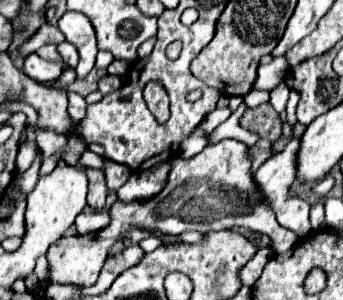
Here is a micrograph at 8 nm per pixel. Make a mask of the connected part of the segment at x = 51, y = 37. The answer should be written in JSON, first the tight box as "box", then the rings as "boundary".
{"box":[20,24,64,56],"boundary":[[[44,24],[22,48],[20,48],[20,54],[22,56],[28,56],[32,52],[36,52],[40,46],[44,44],[60,44],[64,42],[64,34],[56,28],[56,26],[50,26],[50,24]]]}

